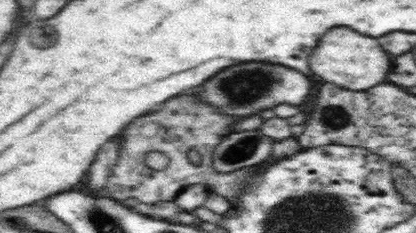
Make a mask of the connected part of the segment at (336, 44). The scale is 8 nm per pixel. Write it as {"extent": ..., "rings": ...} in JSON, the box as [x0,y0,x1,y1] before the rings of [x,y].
{"extent":[309,29,391,91],"rings":[[[329,29],[329,33],[325,33],[325,37],[319,41],[317,49],[313,49],[309,65],[313,73],[327,83],[335,83],[343,89],[365,91],[387,79],[391,57],[379,47],[375,39],[363,37],[353,29]]]}

